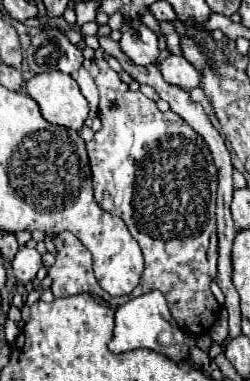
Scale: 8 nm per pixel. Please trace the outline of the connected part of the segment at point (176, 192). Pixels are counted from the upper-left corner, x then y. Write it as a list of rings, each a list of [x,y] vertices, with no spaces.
[[[95,59],[89,67],[91,77],[99,89],[99,117],[103,127],[95,133],[95,137],[87,143],[89,165],[93,173],[93,191],[95,201],[101,209],[109,209],[109,213],[121,217],[135,237],[135,241],[143,249],[145,271],[137,289],[125,297],[107,295],[97,279],[93,277],[93,259],[89,249],[69,231],[63,231],[53,237],[53,245],[57,249],[57,261],[47,269],[47,275],[53,279],[51,291],[55,297],[69,297],[77,293],[91,293],[103,297],[111,307],[119,307],[133,297],[145,295],[153,289],[159,289],[171,309],[173,319],[179,327],[191,335],[207,335],[211,325],[217,319],[219,305],[213,297],[209,285],[217,277],[217,235],[215,235],[215,187],[217,187],[217,171],[211,159],[209,149],[205,149],[203,137],[199,133],[193,135],[193,129],[173,111],[161,113],[157,103],[145,97],[141,91],[129,91],[125,83],[121,83],[119,75],[107,65],[107,61]]]

